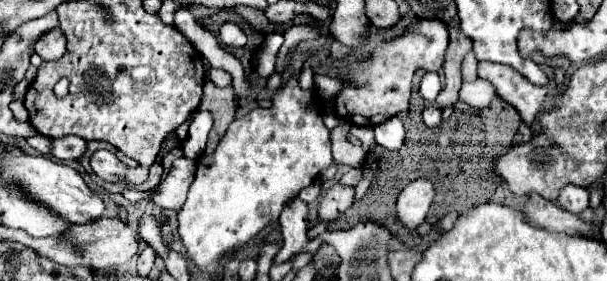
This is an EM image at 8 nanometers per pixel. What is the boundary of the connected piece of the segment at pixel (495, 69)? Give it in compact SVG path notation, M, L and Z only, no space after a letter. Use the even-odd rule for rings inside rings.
M481 62L479 76L489 80L495 86L497 94L507 104L513 104L521 120L525 120L527 124L531 124L531 120L535 120L535 116L541 112L541 106L547 96L545 86L533 86L519 72L511 70L509 66L493 64L493 62Z

